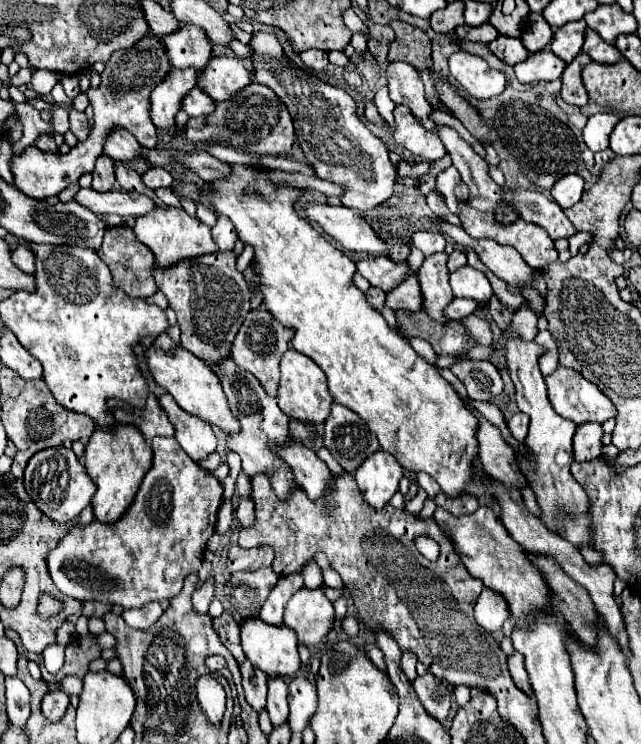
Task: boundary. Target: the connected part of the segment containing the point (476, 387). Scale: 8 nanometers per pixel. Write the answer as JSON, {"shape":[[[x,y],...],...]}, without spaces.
{"shape":[[[458,361],[452,373],[464,383],[468,397],[474,401],[494,401],[502,393],[500,373],[488,361]]]}

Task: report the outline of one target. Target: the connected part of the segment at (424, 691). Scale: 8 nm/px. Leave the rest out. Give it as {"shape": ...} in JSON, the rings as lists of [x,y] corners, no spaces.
{"shape":[[[426,673],[424,677],[416,677],[412,681],[412,687],[422,703],[422,707],[442,725],[448,725],[448,711],[452,705],[452,691],[450,687],[440,681],[438,677],[432,677],[432,673]]]}

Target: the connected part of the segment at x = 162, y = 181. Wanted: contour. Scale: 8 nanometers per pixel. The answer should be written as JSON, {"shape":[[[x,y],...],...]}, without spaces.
{"shape":[[[150,167],[144,175],[142,181],[150,187],[150,189],[158,189],[158,187],[170,187],[174,183],[172,173],[168,173],[164,167]]]}

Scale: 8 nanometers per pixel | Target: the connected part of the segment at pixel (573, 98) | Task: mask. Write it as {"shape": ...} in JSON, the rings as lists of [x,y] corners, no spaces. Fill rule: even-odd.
{"shape":[[[580,53],[562,73],[562,99],[566,103],[572,103],[572,105],[586,105],[588,103],[588,93],[582,85],[582,77],[580,77],[580,71],[584,65],[588,65],[592,59],[586,55],[586,53]]]}

